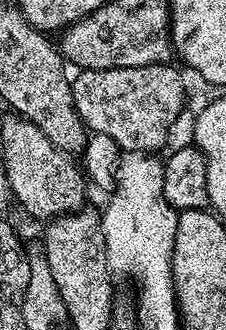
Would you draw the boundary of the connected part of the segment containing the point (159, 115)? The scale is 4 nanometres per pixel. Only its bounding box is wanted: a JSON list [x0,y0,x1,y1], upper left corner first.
[72,63,184,153]

